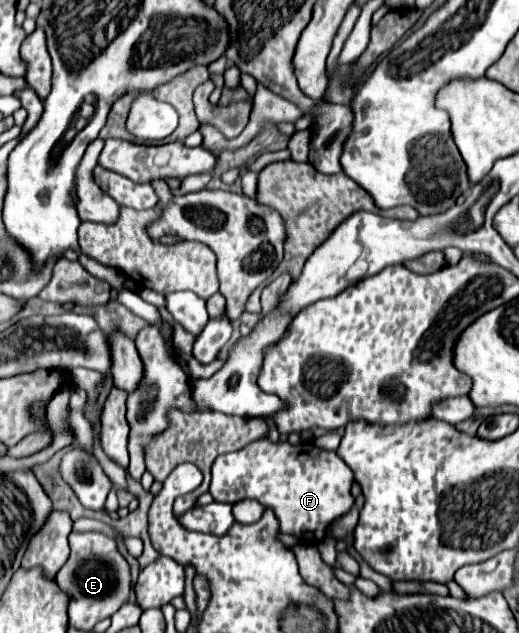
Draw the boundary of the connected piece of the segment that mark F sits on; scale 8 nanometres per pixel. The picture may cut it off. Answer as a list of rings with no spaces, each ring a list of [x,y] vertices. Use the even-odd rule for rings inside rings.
[[[267,438],[255,440],[249,446],[219,456],[211,468],[209,492],[217,502],[235,504],[245,498],[253,498],[263,506],[275,510],[281,522],[281,532],[293,534],[303,542],[319,544],[325,538],[329,524],[353,508],[355,498],[351,494],[353,472],[331,450],[321,450],[311,442],[305,444],[273,444]]]

